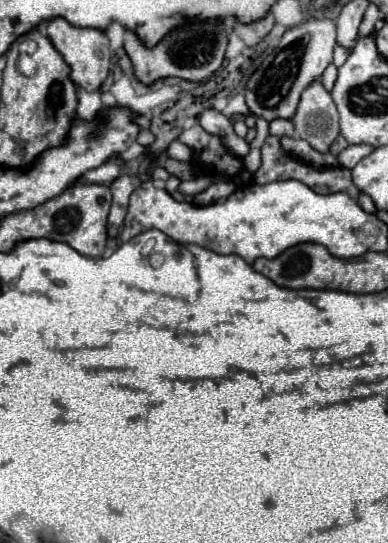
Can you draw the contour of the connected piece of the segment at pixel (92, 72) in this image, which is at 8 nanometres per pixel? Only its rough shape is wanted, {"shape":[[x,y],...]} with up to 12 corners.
{"shape":[[64,18],[48,38],[70,66],[72,82],[100,90],[110,70],[108,38]]}

